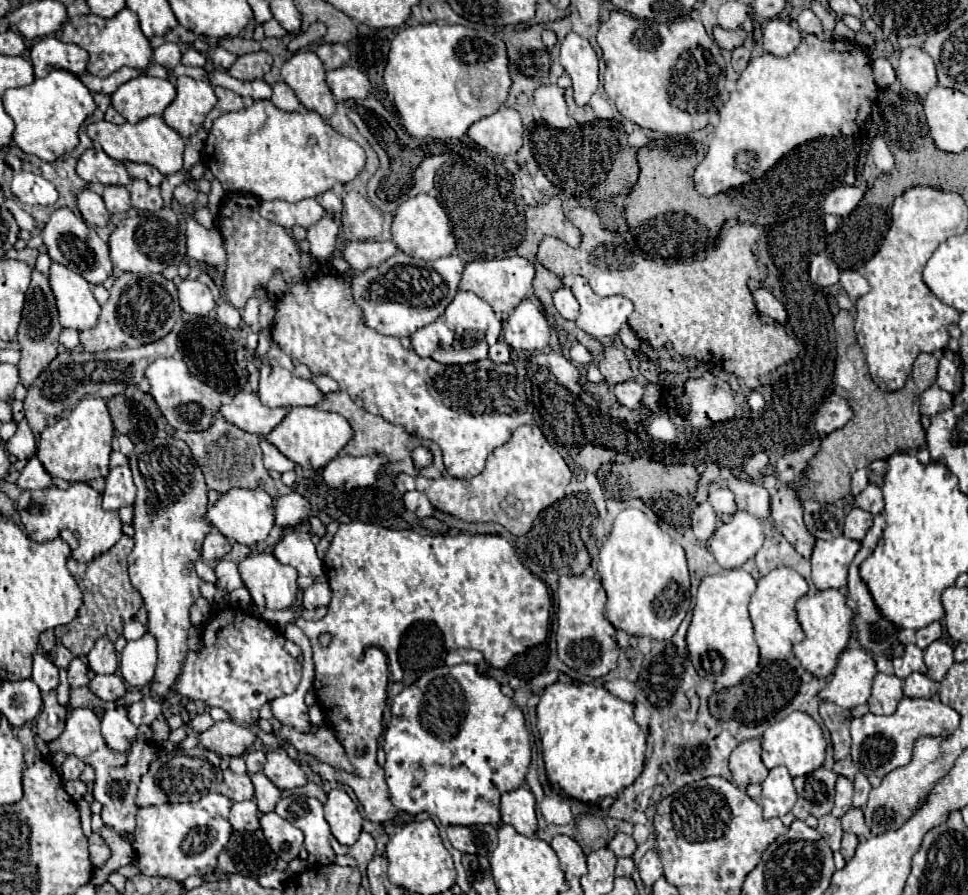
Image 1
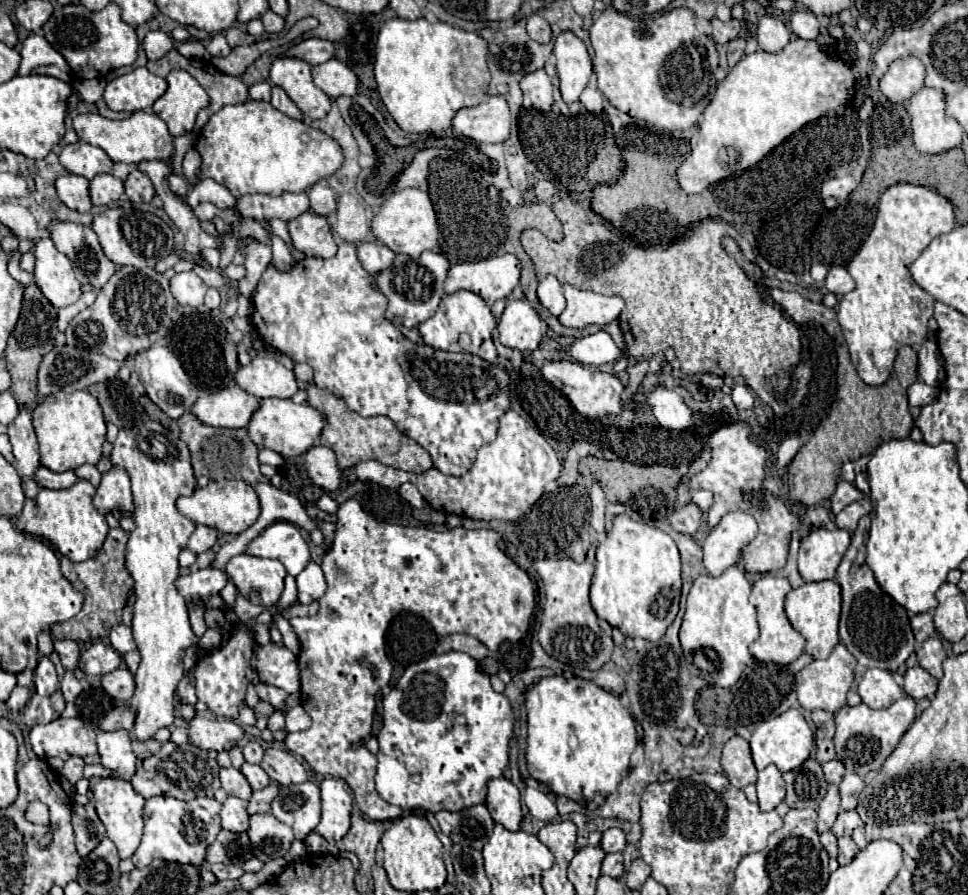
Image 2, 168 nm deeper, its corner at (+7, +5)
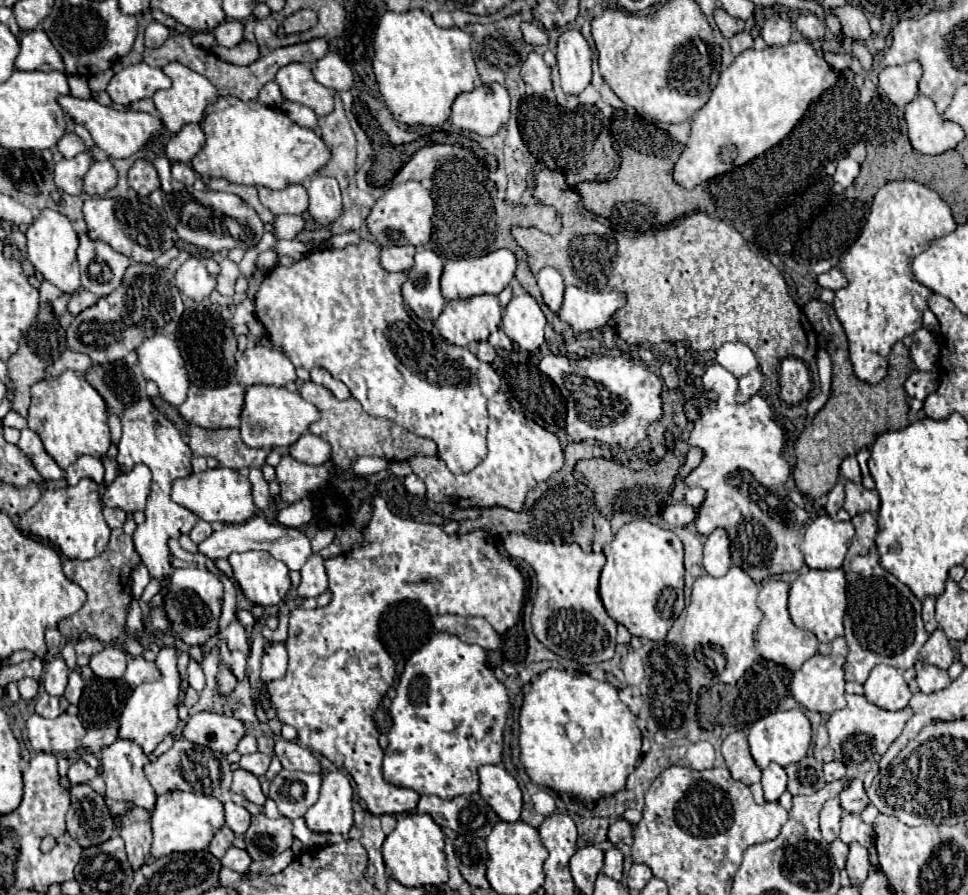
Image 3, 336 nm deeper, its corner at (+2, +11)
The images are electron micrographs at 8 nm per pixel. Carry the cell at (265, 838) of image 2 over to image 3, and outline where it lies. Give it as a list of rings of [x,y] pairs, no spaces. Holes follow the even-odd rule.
[[[263,812],[251,816],[251,826],[245,832],[245,850],[251,860],[265,860],[277,856],[293,844],[293,824],[289,818],[271,820]]]

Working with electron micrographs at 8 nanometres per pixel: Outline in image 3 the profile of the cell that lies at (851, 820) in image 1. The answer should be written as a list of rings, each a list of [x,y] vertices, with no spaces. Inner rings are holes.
[[[847,812],[843,814],[839,838],[841,838],[845,844],[859,842],[859,844],[867,846],[871,854],[873,854],[873,850],[875,850],[875,844],[873,844],[873,828],[867,826],[867,824],[863,824],[857,814],[847,814]]]

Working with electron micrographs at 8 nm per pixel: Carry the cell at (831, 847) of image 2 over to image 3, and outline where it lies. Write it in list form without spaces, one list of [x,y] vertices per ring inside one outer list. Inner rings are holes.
[[[835,840],[833,844],[831,844],[831,854],[833,854],[833,858],[835,858],[835,864],[843,870],[845,868],[845,862],[847,862],[847,852],[849,852],[849,848],[841,842],[841,840]]]

